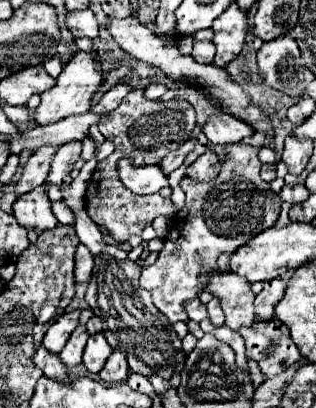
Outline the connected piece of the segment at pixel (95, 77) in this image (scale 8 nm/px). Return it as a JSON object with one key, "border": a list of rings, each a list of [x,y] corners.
{"border":[[[77,51],[75,57],[63,67],[61,75],[55,81],[55,87],[41,95],[41,103],[35,109],[35,123],[37,125],[51,125],[51,123],[57,123],[65,117],[87,113],[89,111],[89,101],[91,101],[93,93],[97,91],[99,83],[101,83],[101,71],[95,69],[93,57],[89,53]]]}

